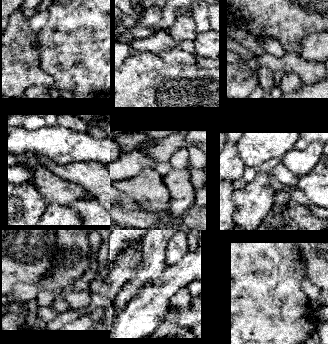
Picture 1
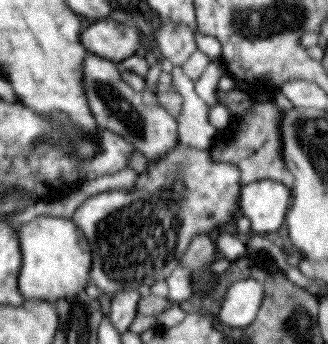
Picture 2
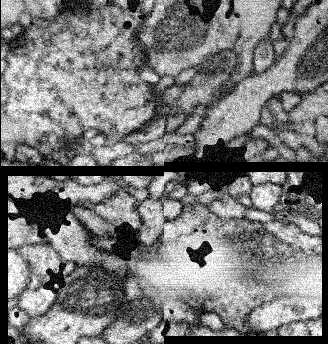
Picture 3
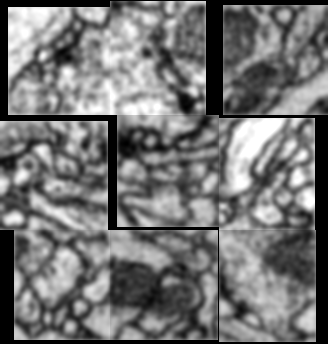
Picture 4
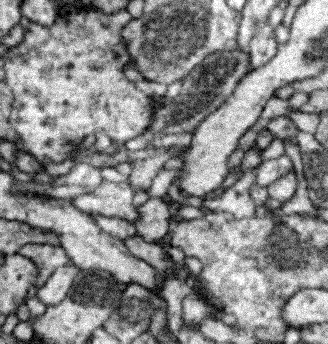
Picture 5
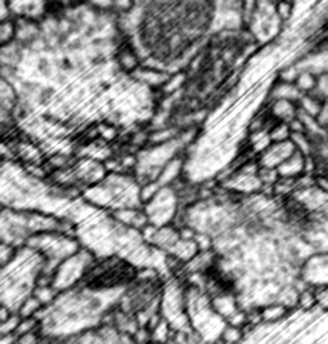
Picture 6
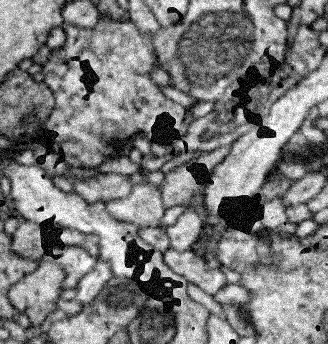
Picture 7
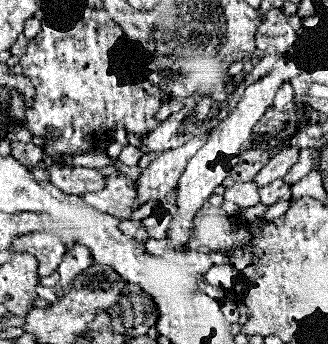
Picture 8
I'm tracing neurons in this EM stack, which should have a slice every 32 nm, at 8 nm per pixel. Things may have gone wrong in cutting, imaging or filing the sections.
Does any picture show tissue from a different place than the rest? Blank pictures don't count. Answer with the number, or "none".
2

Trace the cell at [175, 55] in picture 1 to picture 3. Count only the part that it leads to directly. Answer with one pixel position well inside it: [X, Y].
[226, 206]

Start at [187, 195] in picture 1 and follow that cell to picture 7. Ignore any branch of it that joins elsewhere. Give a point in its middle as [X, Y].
[183, 235]

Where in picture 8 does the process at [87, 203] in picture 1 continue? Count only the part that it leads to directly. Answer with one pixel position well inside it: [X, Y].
[47, 248]

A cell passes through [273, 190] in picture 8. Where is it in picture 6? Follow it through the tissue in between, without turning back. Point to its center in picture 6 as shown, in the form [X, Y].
[270, 176]

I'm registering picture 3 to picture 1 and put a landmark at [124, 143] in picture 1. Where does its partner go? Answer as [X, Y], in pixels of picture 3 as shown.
[102, 155]

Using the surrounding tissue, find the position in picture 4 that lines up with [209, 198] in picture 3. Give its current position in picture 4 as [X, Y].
[254, 207]

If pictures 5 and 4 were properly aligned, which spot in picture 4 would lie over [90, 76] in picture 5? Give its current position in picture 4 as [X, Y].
[120, 72]

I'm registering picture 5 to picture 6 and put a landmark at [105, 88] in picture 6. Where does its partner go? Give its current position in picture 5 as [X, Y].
[104, 97]

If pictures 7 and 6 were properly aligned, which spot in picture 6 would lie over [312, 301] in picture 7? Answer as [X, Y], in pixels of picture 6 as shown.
[294, 253]

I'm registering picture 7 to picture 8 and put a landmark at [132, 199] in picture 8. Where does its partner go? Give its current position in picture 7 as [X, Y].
[155, 206]

